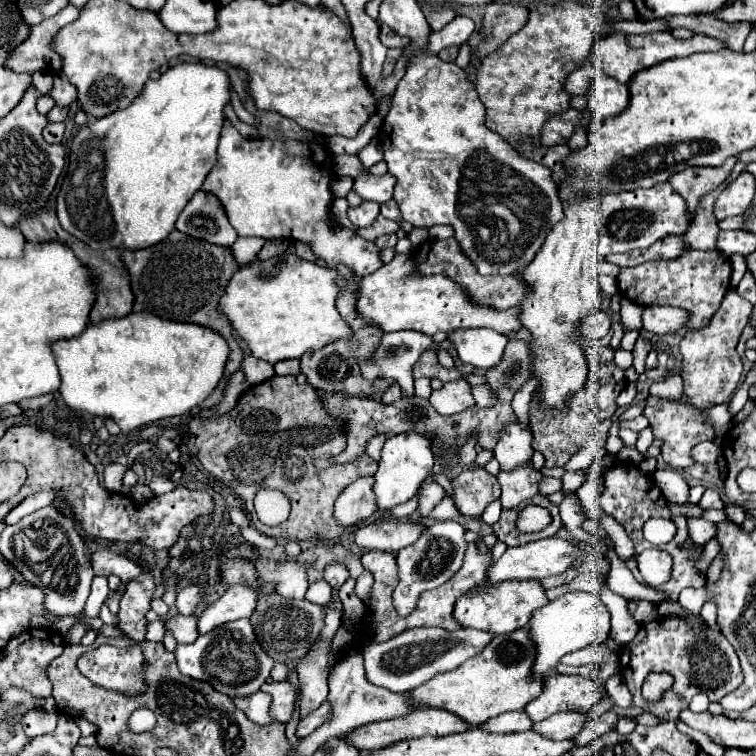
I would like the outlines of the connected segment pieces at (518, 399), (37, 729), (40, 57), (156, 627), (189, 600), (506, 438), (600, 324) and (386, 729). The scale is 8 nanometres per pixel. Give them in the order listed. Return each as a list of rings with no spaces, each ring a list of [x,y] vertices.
[[[536,379],[527,381],[522,388],[520,388],[512,400],[512,408],[520,423],[529,426],[529,404],[532,398],[532,393],[537,387]]]
[[[30,711],[24,715],[24,733],[28,737],[36,737],[36,735],[44,735],[44,733],[52,733],[56,729],[58,723],[58,713],[48,713],[48,711]]]
[[[68,5],[54,17],[48,17],[42,23],[34,25],[30,29],[28,39],[24,39],[18,47],[14,47],[4,67],[16,73],[32,73],[32,71],[44,71],[50,75],[58,73],[62,69],[62,59],[60,55],[56,55],[56,51],[50,49],[50,41],[64,25],[78,19],[78,15],[80,15],[80,9],[74,5]]]
[[[162,621],[148,623],[146,641],[156,641],[156,643],[162,643],[162,639],[164,639],[164,627],[162,627]]]
[[[188,585],[182,591],[178,591],[178,597],[176,597],[178,615],[192,615],[196,611],[196,605],[200,603],[200,593],[202,593],[202,587],[198,585]]]
[[[516,421],[502,431],[494,447],[494,459],[500,463],[500,471],[512,471],[528,463],[532,451],[532,431]]]
[[[594,311],[590,317],[584,319],[584,329],[582,333],[586,333],[592,339],[602,339],[608,331],[610,331],[610,313],[608,311]]]
[[[414,709],[410,715],[404,715],[404,717],[398,717],[398,719],[388,719],[388,721],[376,721],[376,723],[368,723],[368,725],[362,725],[358,729],[354,729],[352,733],[344,735],[346,737],[346,743],[358,747],[360,751],[376,751],[376,749],[382,749],[382,747],[388,747],[396,741],[402,741],[402,739],[414,739],[414,737],[424,737],[424,735],[452,735],[452,733],[462,733],[470,729],[466,723],[462,723],[460,717],[444,711],[444,709]]]

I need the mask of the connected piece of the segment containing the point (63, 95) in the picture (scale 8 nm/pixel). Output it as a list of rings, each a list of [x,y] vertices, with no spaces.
[[[60,71],[58,75],[54,75],[54,85],[52,85],[52,89],[50,89],[48,95],[56,101],[56,105],[66,107],[66,105],[70,105],[70,103],[76,101],[76,87]]]

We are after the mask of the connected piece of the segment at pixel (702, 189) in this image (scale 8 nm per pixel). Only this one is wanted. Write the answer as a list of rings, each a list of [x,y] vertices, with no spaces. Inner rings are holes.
[[[736,157],[726,159],[720,167],[688,167],[680,173],[674,173],[668,181],[688,201],[688,207],[694,213],[700,197],[716,189],[730,175],[734,163]]]

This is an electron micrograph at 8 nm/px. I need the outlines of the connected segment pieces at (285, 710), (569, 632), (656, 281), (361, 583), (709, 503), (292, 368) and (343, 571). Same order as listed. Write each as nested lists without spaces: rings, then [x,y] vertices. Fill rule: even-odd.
[[[272,681],[272,683],[264,683],[262,691],[272,695],[270,717],[278,723],[288,723],[292,717],[294,701],[296,701],[294,687],[288,681]]]
[[[572,591],[572,593],[560,595],[558,599],[550,601],[542,609],[534,611],[528,623],[528,633],[536,645],[532,679],[540,679],[548,675],[566,653],[578,651],[594,643],[604,643],[610,633],[610,613],[598,595],[584,593],[584,591]]]
[[[686,251],[676,261],[642,263],[632,269],[622,269],[618,277],[620,295],[638,305],[674,305],[690,311],[690,331],[706,327],[712,315],[718,311],[722,297],[730,287],[732,263],[718,251]]]
[[[364,569],[362,575],[358,577],[358,583],[356,583],[356,595],[358,595],[360,599],[364,599],[364,597],[370,593],[370,589],[372,589],[372,581],[374,581],[372,573]]]
[[[708,489],[708,491],[704,493],[704,497],[700,499],[699,505],[703,509],[724,509],[724,501],[720,499],[720,495],[718,495],[714,489]]]
[[[286,359],[286,361],[278,361],[274,365],[276,375],[298,375],[300,373],[300,361],[298,359]]]
[[[334,561],[334,563],[328,563],[326,569],[324,569],[324,581],[328,581],[332,587],[340,587],[346,579],[350,577],[350,571],[346,565]]]

